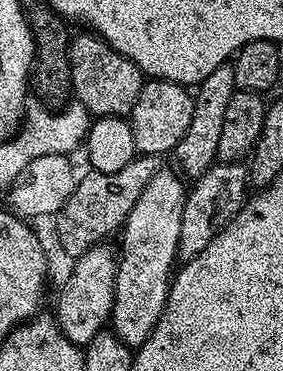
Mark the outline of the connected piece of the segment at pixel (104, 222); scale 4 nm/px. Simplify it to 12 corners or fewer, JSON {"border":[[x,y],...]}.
{"border":[[156,157],[91,170],[53,220],[78,258],[122,229]]}

